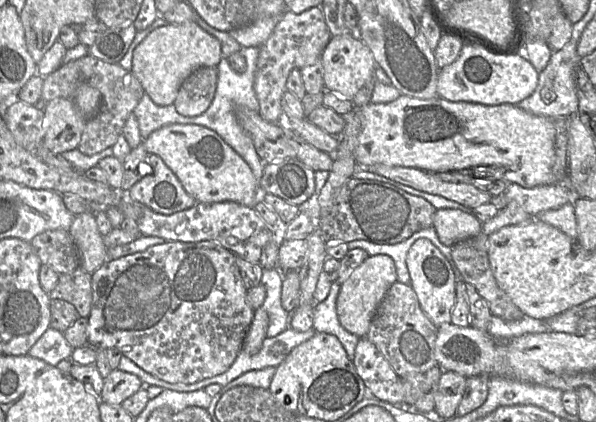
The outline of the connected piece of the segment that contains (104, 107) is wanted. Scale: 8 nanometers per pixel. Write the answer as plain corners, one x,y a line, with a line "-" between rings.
85,55
63,64
57,71
43,77
41,98
44,106
56,98
71,98
80,85
96,88
102,98
98,113
86,121
77,147
84,155
91,156
113,147
122,134
129,115
133,113
145,91
132,71
125,70
119,64
107,63
91,55

